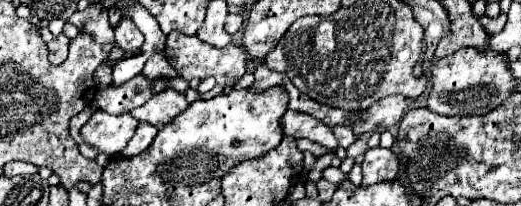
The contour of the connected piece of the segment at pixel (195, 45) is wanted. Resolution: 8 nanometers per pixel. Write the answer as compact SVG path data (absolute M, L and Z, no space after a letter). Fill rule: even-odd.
M180 31L168 33L164 55L166 55L168 63L180 73L180 79L184 79L184 81L190 81L192 77L198 77L198 79L214 77L218 85L232 87L246 73L246 51L244 51L244 47L230 43L224 49L216 49L208 43L202 43L196 35L184 35Z

